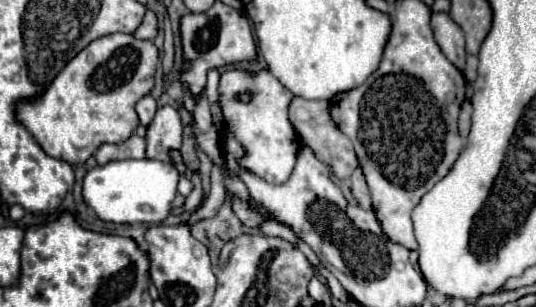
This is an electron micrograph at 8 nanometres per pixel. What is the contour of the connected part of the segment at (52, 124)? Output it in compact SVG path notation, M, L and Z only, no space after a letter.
M114 33L92 41L86 49L82 49L50 83L42 97L34 101L24 101L18 107L18 121L34 135L34 139L42 145L42 149L56 159L64 159L70 165L84 163L102 143L122 143L128 139L136 127L140 125L136 113L136 101L150 93L154 87L154 73L158 63L158 49L152 41L136 39L134 35Z

